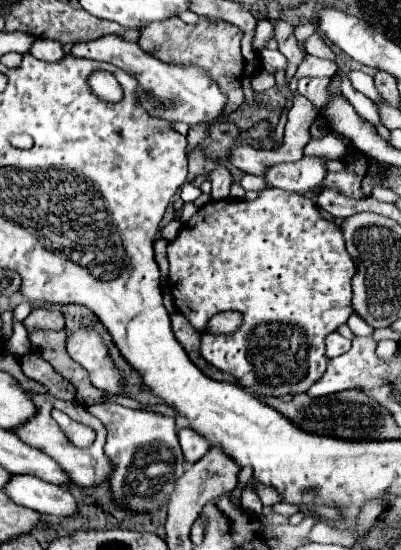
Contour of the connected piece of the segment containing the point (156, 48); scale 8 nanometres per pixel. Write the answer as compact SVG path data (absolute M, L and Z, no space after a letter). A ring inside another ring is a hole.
M169 18L143 26L139 46L145 52L151 52L151 56L159 56L163 62L169 64L199 64L201 68L207 68L207 72L211 72L211 76L219 80L223 92L231 96L231 104L241 104L245 100L241 88L245 68L245 60L241 54L241 38L243 32L239 32L239 28L235 28L231 22L199 20L195 24L185 24L179 18Z

